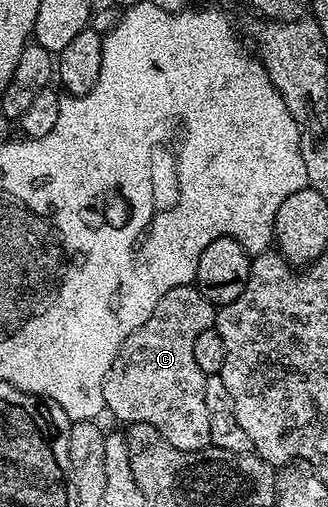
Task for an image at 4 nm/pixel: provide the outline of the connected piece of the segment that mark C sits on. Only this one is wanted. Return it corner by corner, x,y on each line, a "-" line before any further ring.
195,285
179,286
168,290
162,300
154,308
150,320
142,324
122,344
114,364
110,364
110,372
106,372
104,381
104,404
107,413
113,414
123,424
141,422
150,424
174,448
183,450
207,450
212,446
210,438
210,417
206,408
206,376
202,368
194,361
194,340
203,330
213,329
216,310
212,303
202,296

